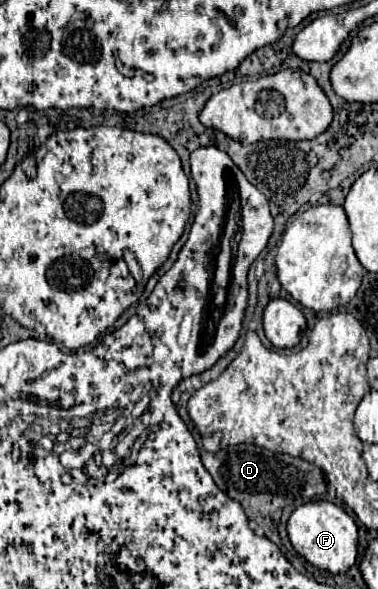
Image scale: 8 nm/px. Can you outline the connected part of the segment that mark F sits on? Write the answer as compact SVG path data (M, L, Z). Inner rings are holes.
M311 501L297 507L287 521L287 533L293 543L293 549L303 555L311 565L323 571L347 571L357 559L357 525L353 517L349 517L345 509L337 507L335 503Z

